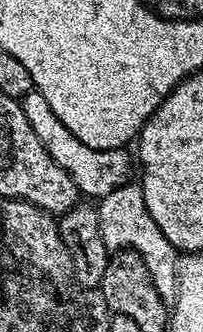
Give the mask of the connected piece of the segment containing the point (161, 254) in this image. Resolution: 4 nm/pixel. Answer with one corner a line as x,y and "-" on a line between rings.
126,184
110,191
99,205
101,236
104,244
113,254
118,251
133,251
144,258
144,266
148,266
148,274
152,274
152,286
156,286
156,294
167,304
173,305
178,297
178,262
179,253
164,237
152,216
148,214
144,203
141,185

